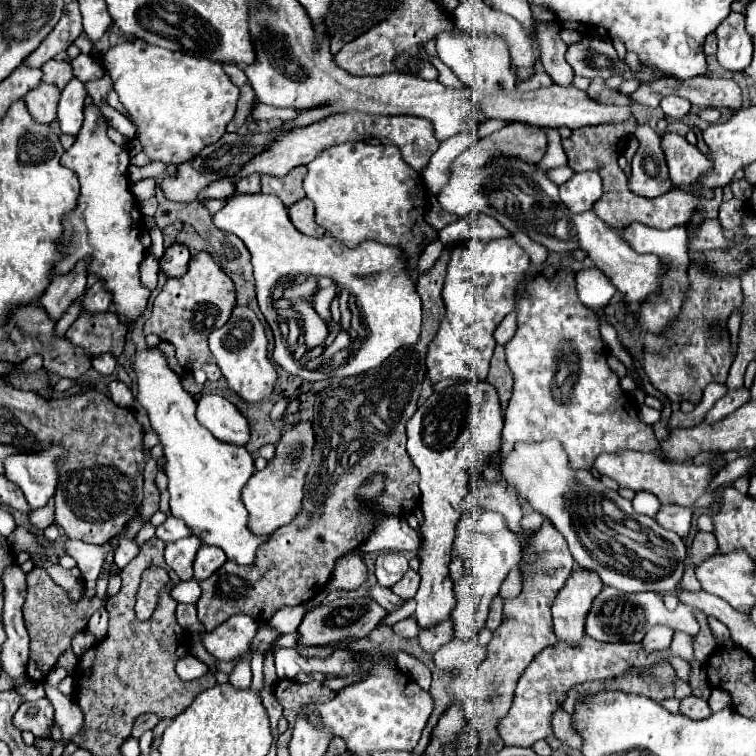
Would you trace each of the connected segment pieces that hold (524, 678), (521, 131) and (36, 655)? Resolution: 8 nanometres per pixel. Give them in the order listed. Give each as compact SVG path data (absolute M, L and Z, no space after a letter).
M675 632L671 646L657 654L643 652L641 644L607 644L607 642L597 642L589 636L585 636L581 642L575 642L575 644L559 640L553 646L547 646L543 652L539 652L535 660L525 668L525 672L517 682L511 710L503 720L499 720L497 732L505 745L531 747L533 742L543 740L551 734L551 714L557 708L561 708L567 690L575 682L587 682L595 678L615 678L617 674L635 666L647 668L655 662L667 662L669 654L677 654L683 660L691 662L693 638L687 632Z
M511 122L507 124L505 128L501 128L499 132L493 132L491 136L485 136L481 140L477 140L471 148L467 148L463 154L459 154L453 164L451 164L451 172L455 168L463 168L463 166L469 166L469 168L483 168L483 164L491 164L491 160L495 156L519 156L519 160L527 160L529 164L533 162L539 162L545 154L545 148L547 148L547 128L531 128L523 122Z
M34 568L27 575L27 600L23 605L23 617L25 628L29 632L31 638L31 652L29 652L29 662L27 662L27 678L41 682L51 668L57 664L57 658L71 648L71 636L79 630L87 628L87 622L91 618L91 614L95 610L99 610L101 606L105 606L107 598L101 602L97 596L93 600L85 600L81 598L79 602L71 602L65 594L63 588L59 588L51 576L47 576L47 572L43 568Z

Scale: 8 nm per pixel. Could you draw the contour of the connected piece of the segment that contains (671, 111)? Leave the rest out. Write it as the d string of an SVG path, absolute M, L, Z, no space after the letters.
M671 94L671 96L667 96L667 98L661 100L661 108L663 108L665 116L679 120L679 118L683 118L689 112L691 104L689 104L689 100L683 100L683 98Z

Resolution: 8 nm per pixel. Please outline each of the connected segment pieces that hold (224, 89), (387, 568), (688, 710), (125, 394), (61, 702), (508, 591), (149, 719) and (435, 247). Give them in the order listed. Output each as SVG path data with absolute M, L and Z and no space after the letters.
M131 40L111 46L103 54L103 66L113 76L119 102L135 118L143 152L151 160L183 164L201 148L217 142L235 114L239 88L209 58L187 56L173 50Z
M385 552L385 554L379 554L379 558L375 560L375 576L381 586L391 588L403 578L407 570L409 570L407 558L399 552Z
M687 696L681 700L679 704L679 712L691 720L703 720L707 716L711 716L711 708L705 700L697 698L697 696Z
M121 381L109 383L108 392L113 402L123 408L131 408L135 401L135 396L131 389Z
M43 682L43 686L47 692L47 698L55 708L55 722L61 726L65 740L73 738L83 730L83 712L77 706L77 696L65 696L57 688L49 686L47 682Z
M513 568L502 582L499 595L502 598L514 598L522 590L522 577L519 568Z
M143 714L143 716L137 716L137 720L135 720L135 724L133 724L133 738L141 738L141 734L143 732L147 732L147 730L151 730L155 724L159 722L159 718L155 716L155 714Z
M433 240L433 242L429 242L423 252L421 252L421 258L419 258L419 266L417 266L417 272L421 274L423 270L427 270L429 266L433 266L435 264L435 260L439 258L439 254L441 254L441 250L443 250L443 244L439 242L439 240Z

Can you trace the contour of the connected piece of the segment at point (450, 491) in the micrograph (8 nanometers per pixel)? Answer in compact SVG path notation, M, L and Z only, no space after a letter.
M467 382L431 394L407 422L407 452L421 472L419 508L425 518L421 524L421 550L417 552L421 584L415 594L415 620L421 628L447 620L455 606L449 560L461 518L459 502L469 492L469 468L475 466L483 472L489 466L489 458L499 452L501 430L503 412L497 390L489 382Z

